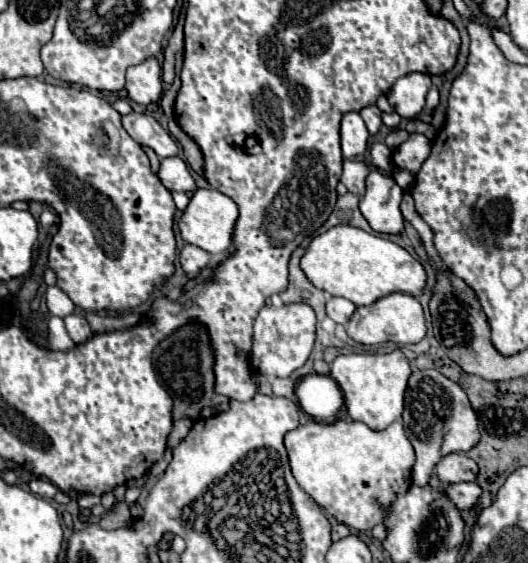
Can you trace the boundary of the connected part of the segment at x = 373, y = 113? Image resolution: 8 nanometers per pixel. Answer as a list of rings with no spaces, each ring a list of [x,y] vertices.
[[[367,105],[359,113],[361,113],[361,117],[363,117],[363,121],[365,121],[367,129],[369,129],[369,133],[377,135],[377,131],[381,127],[381,111],[379,111],[379,107],[377,105]]]

